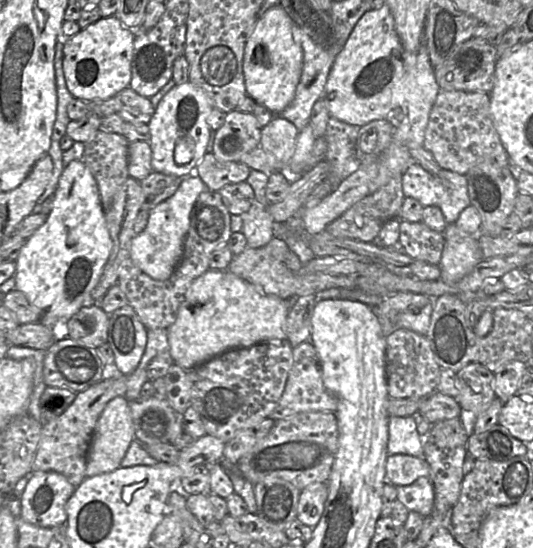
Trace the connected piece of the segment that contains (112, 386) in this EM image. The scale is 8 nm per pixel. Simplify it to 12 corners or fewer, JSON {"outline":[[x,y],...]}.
{"outline":[[126,376],[77,393],[43,426],[32,472],[55,471],[78,487],[107,403]]}

